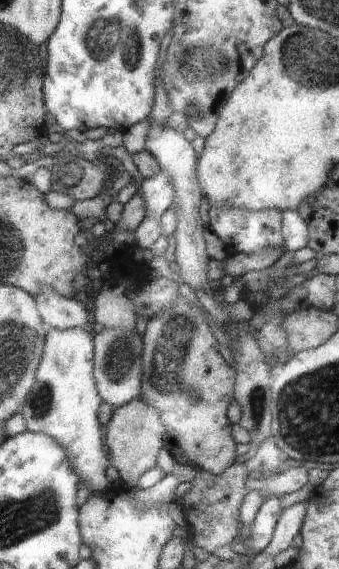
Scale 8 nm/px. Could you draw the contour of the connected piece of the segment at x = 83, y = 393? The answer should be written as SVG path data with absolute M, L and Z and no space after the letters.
M49 328L44 358L39 364L37 381L27 400L18 410L25 418L26 430L49 434L68 452L69 464L93 493L103 492L107 486L105 470L109 458L103 450L103 434L99 422L100 394L93 380L93 340L83 328Z

